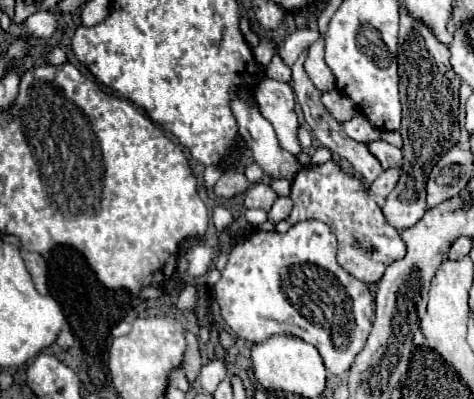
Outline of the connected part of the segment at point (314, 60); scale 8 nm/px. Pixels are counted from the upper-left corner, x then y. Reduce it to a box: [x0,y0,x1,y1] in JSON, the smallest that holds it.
[304,37,336,91]

